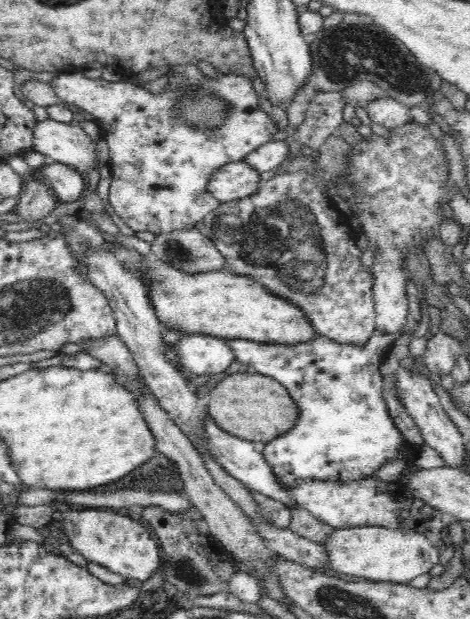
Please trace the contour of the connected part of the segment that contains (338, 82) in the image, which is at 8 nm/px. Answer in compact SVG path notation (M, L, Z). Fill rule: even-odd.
M342 23L328 28L321 29L315 37L310 37L309 47L312 55L312 72L306 78L304 86L296 92L294 100L286 108L290 128L299 128L304 122L308 103L313 99L314 93L318 91L342 91L348 86L352 86L360 80L371 80L380 86L382 90L388 92L388 96L401 102L408 107L420 106L429 112L430 108L434 111L432 93L440 90L441 78L430 68L427 68L394 36L391 36L378 25L355 25Z

